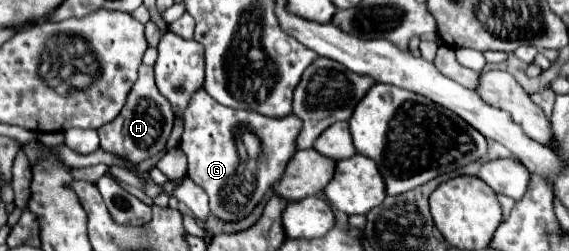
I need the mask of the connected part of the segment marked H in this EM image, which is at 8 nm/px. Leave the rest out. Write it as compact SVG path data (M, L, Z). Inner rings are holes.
M141 65L139 67L139 79L135 81L135 85L129 93L123 111L115 117L115 121L111 121L99 129L101 149L115 153L115 155L119 155L131 163L141 163L141 161L157 155L165 147L171 129L173 129L171 105L155 87L153 67Z

